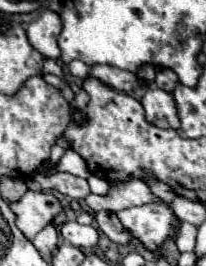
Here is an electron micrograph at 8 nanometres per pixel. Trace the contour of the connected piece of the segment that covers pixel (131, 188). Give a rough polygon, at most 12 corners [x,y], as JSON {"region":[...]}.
{"region":[[143,181],[111,185],[109,195],[87,195],[93,211],[121,211],[161,203]]}

